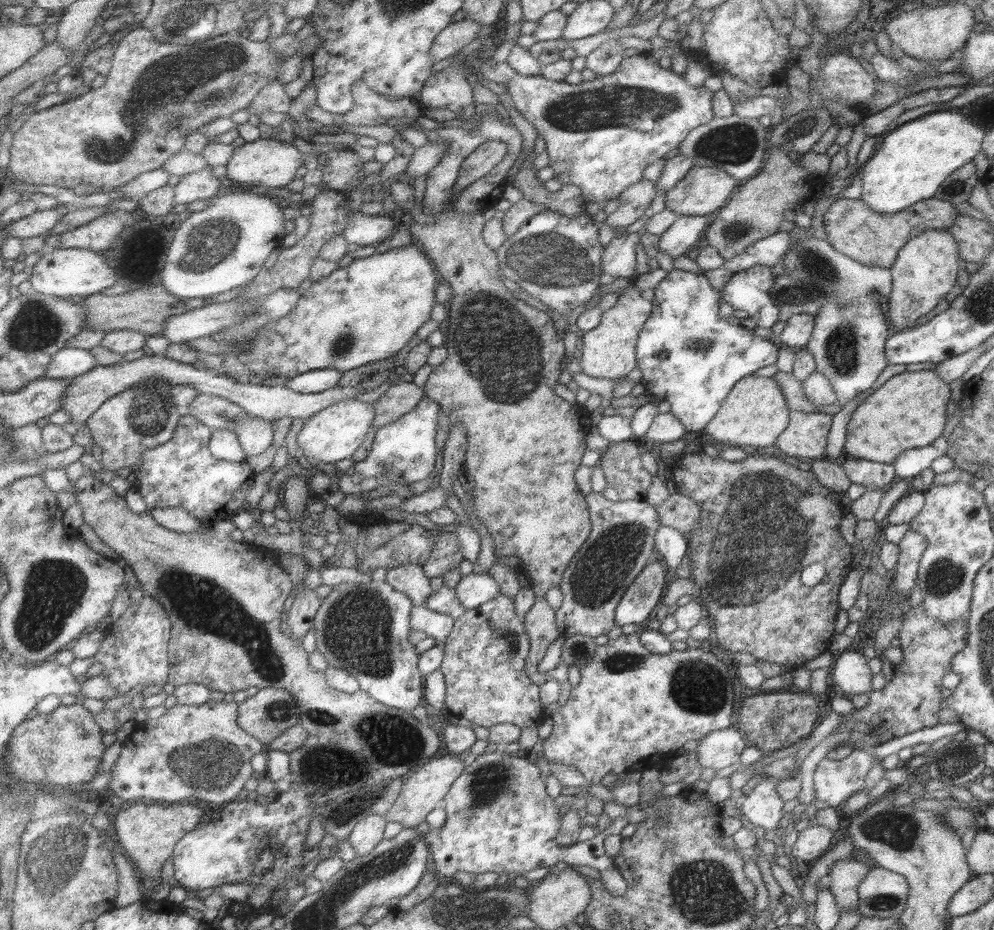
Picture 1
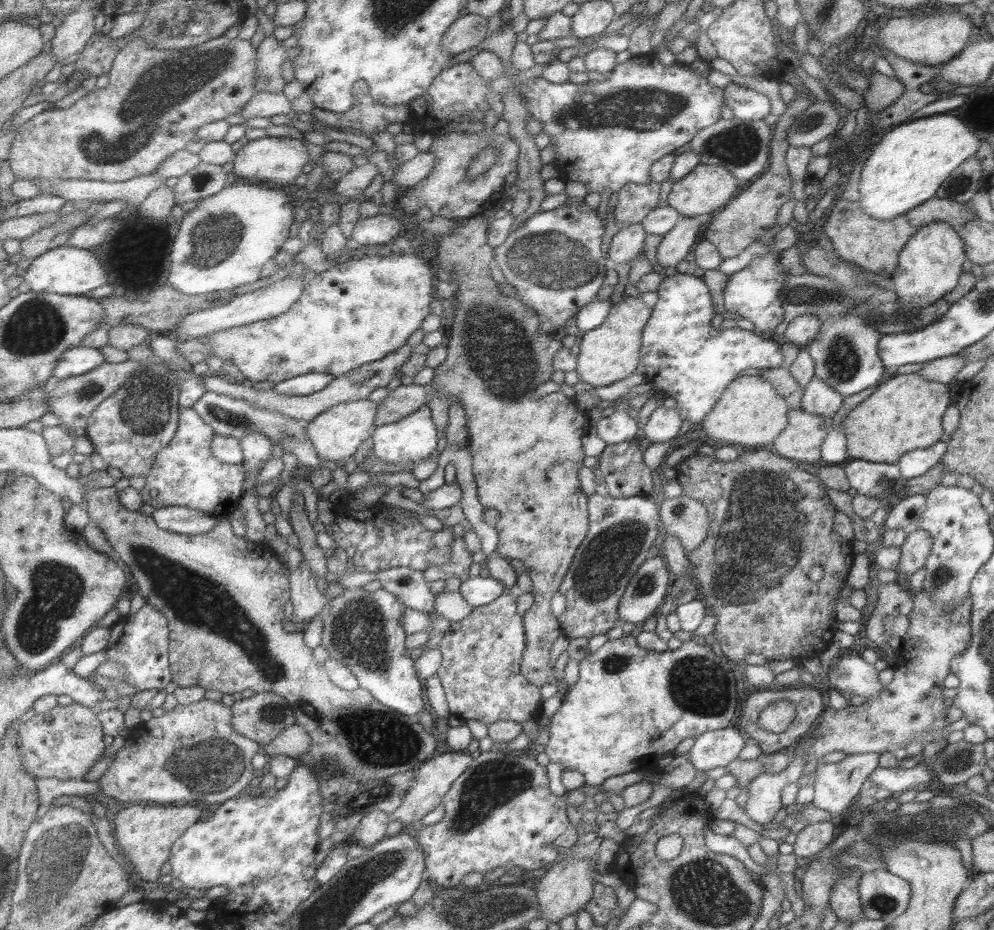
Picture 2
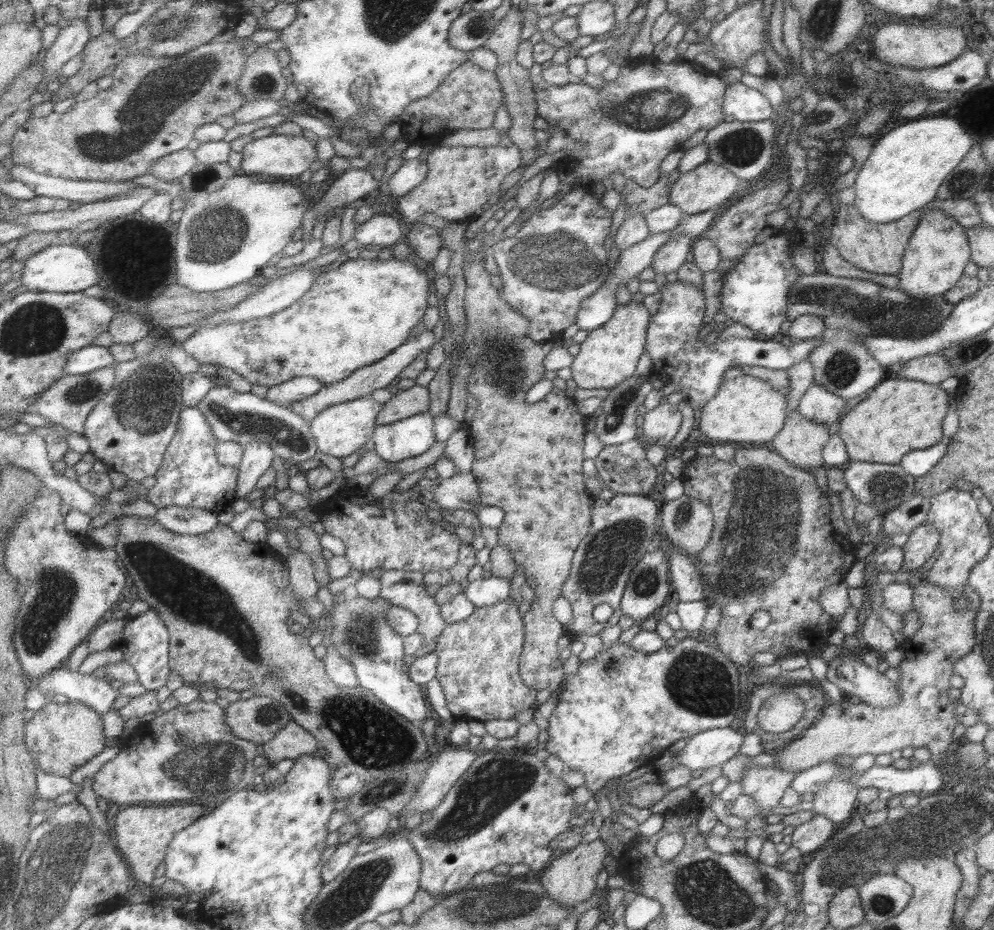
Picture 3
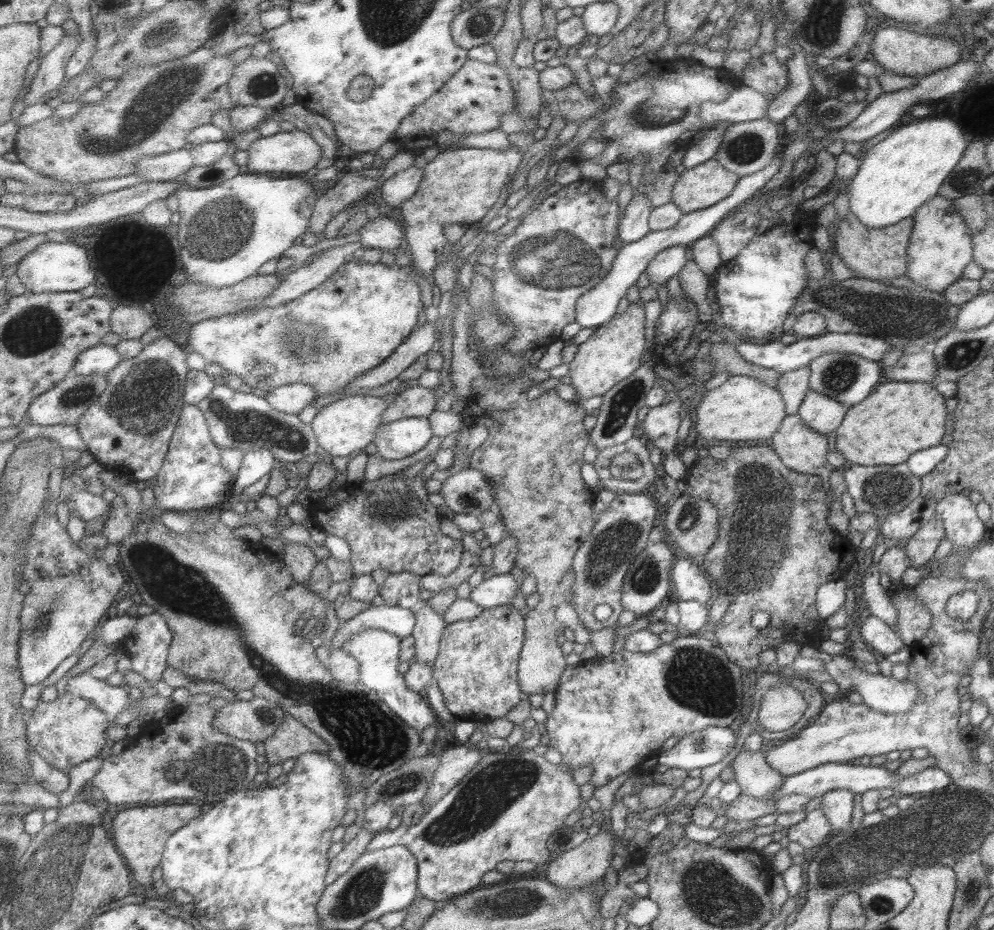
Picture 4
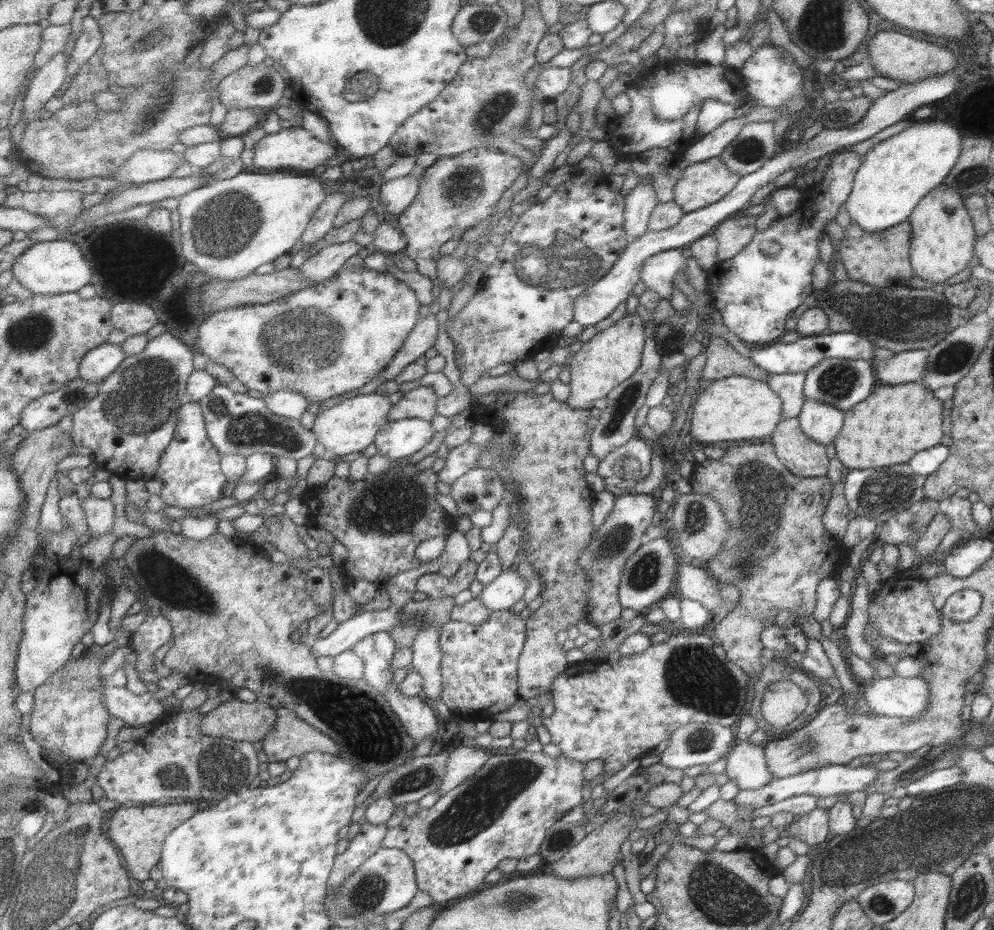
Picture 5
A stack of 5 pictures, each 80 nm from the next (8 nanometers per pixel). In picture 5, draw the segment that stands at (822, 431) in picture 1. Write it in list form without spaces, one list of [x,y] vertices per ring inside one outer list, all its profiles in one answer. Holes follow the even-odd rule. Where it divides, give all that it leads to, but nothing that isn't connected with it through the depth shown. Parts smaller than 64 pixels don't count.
[[[798,418],[780,420],[770,434],[771,444],[779,462],[791,473],[799,478],[808,476],[830,476],[828,473],[828,459],[825,455],[825,446],[809,440],[799,428]]]

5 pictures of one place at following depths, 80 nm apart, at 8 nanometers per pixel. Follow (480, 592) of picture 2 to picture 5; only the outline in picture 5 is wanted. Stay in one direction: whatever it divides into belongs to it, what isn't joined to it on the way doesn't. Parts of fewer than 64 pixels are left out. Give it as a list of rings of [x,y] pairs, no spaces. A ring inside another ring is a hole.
[[[503,569],[497,578],[489,584],[483,584],[477,600],[490,611],[510,610],[521,600],[527,588],[527,581],[517,571]]]

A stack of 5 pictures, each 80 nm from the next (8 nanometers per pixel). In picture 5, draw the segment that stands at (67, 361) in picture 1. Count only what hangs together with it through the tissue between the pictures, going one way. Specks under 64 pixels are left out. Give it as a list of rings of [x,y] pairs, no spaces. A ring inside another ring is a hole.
[[[100,344],[85,355],[80,366],[80,378],[89,383],[102,383],[128,358],[121,345]]]

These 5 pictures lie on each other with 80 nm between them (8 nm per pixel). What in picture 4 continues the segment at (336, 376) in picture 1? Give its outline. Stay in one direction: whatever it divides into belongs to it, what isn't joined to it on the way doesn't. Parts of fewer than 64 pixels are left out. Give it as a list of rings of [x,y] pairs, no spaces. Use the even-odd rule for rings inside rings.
[[[295,383],[279,386],[267,391],[264,400],[273,408],[285,414],[299,414],[316,397],[315,391],[307,384]]]

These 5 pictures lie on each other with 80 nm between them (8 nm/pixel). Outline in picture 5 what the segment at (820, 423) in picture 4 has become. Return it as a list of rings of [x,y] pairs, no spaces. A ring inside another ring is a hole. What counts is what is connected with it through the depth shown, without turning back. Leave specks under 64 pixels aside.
[[[804,399],[801,410],[796,417],[801,432],[809,440],[827,446],[835,440],[842,429],[844,411],[828,404]]]

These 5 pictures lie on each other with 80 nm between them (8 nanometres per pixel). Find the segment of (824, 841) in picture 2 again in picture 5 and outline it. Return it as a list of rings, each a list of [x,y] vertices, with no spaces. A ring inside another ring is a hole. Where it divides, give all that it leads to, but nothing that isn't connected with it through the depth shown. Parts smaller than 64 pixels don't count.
[[[816,807],[811,812],[801,815],[798,821],[788,824],[786,829],[789,831],[788,837],[799,839],[807,846],[819,844],[823,842],[829,830],[827,809]]]

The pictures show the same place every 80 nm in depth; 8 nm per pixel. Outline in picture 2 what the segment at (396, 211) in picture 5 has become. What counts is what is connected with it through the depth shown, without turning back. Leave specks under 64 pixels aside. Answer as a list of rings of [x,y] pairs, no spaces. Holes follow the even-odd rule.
[[[418,152],[410,161],[404,161],[396,168],[390,182],[399,193],[405,191],[408,187],[412,187],[423,180],[435,161],[436,158],[430,152]]]

